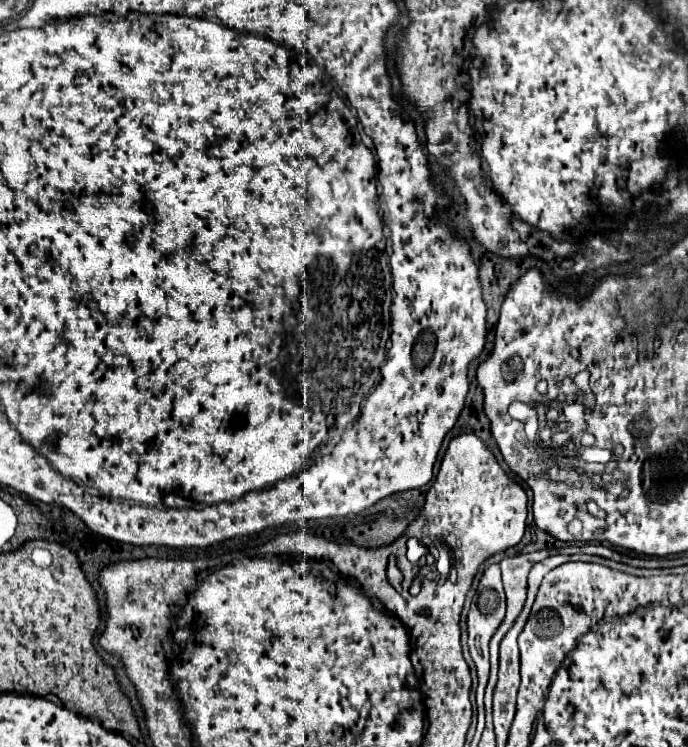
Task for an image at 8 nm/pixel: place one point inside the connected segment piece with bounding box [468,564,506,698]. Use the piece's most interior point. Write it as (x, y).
(487, 611)

